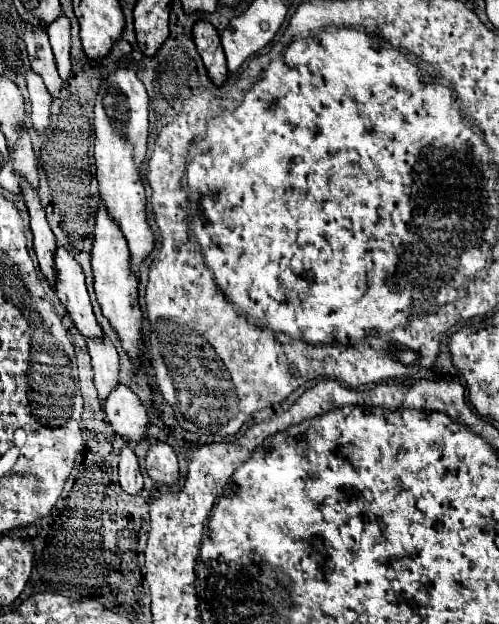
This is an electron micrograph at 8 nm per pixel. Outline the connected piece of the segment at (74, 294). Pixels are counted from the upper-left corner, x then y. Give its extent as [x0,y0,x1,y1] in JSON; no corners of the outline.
[56,247,102,341]

